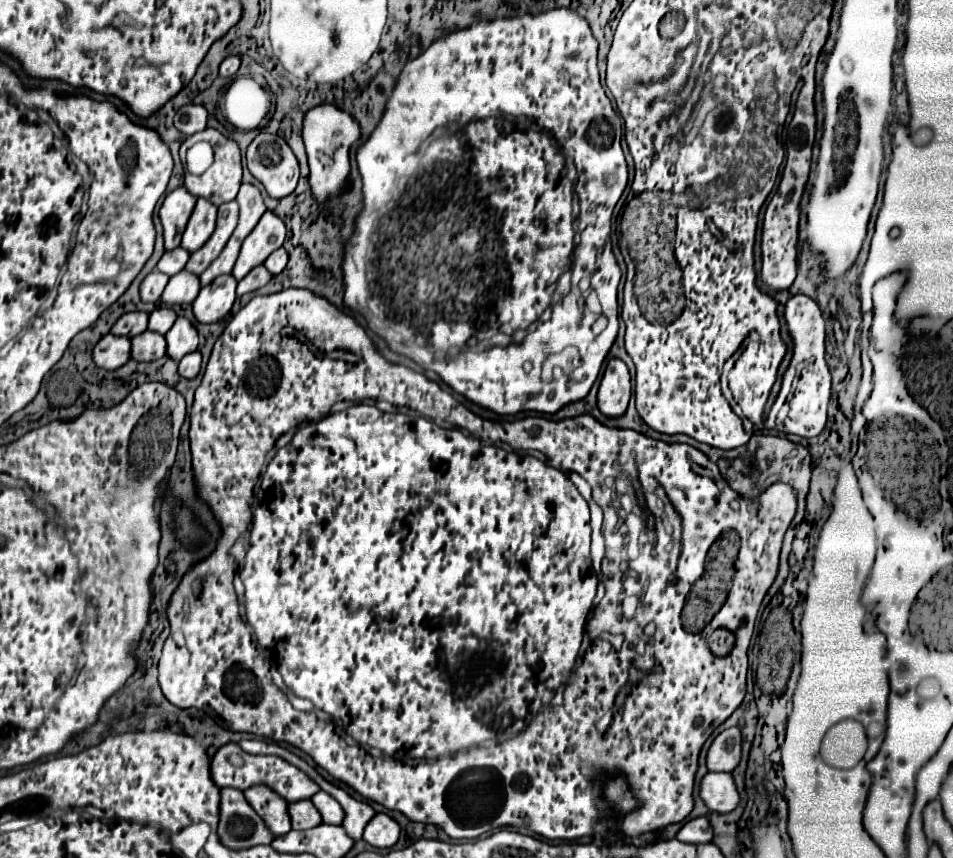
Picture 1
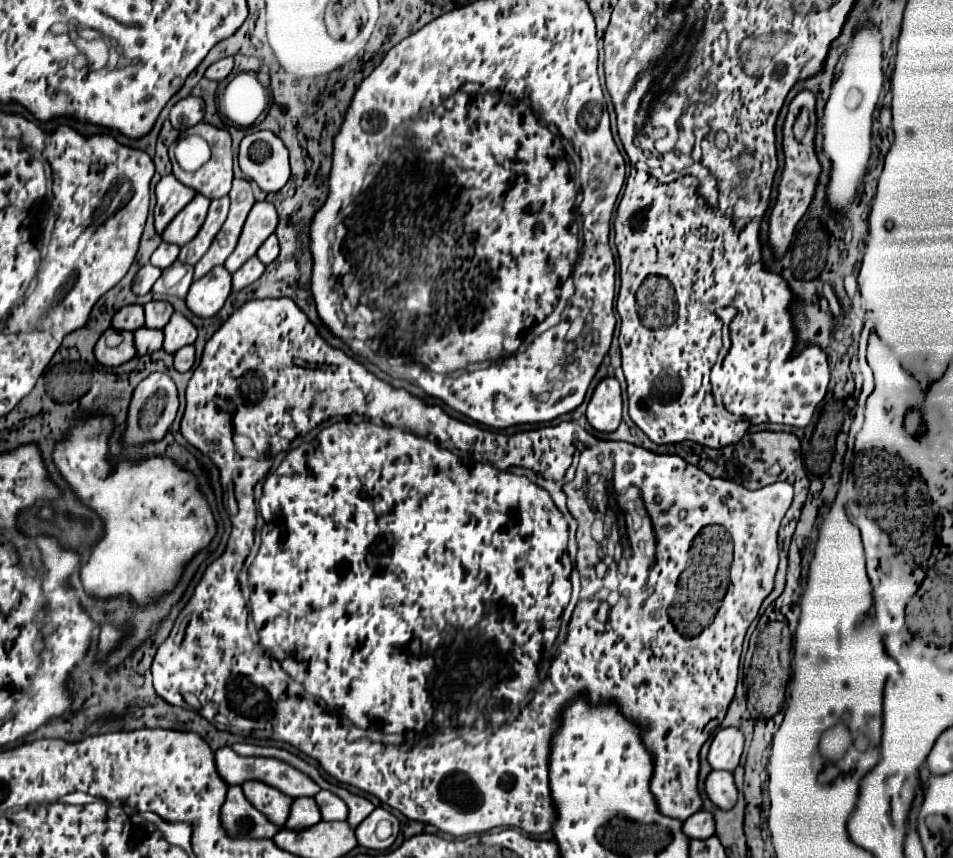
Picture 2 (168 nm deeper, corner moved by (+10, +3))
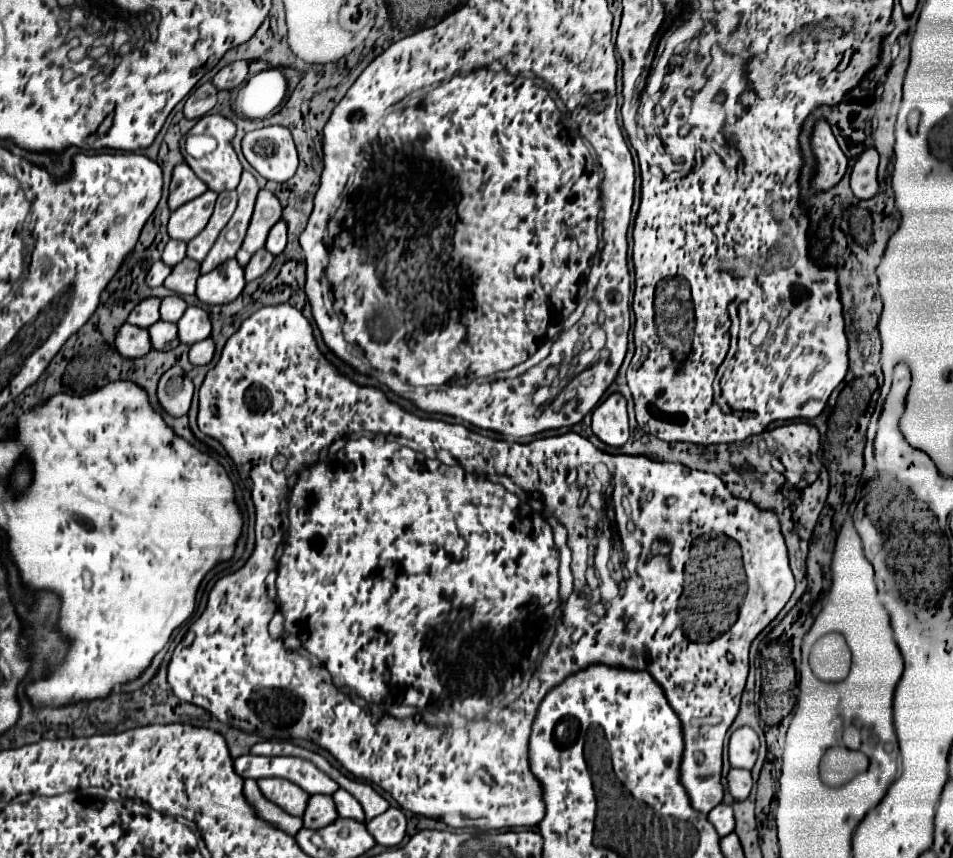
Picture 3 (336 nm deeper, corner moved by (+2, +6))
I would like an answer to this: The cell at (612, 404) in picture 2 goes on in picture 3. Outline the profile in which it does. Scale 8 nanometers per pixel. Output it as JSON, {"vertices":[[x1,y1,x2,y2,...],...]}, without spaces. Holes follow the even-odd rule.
{"vertices":[[620,392,610,394,592,414,592,430,594,434,610,444,622,446,630,432,628,432,628,412,626,412,626,398]]}

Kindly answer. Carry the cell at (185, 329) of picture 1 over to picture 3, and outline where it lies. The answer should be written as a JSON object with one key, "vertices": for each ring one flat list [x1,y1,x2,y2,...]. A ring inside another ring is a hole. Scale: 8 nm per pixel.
{"vertices":[[188,306,176,326,178,326,178,340,188,346,210,336,210,318,198,306]]}

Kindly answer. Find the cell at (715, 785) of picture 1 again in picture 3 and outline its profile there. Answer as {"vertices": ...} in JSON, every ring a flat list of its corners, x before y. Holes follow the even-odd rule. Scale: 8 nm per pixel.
{"vertices":[[732,768,726,776,728,780,728,790,732,794,734,800,746,800,748,794,750,794,750,788,752,788,752,776,750,776,750,770,738,770,738,768]]}

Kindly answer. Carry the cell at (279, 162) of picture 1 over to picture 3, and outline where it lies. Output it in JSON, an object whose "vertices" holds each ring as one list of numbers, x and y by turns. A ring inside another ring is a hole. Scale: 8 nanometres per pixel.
{"vertices":[[284,126,252,130,242,140,242,152,252,168,272,182,286,182,298,170,298,154,292,134]]}

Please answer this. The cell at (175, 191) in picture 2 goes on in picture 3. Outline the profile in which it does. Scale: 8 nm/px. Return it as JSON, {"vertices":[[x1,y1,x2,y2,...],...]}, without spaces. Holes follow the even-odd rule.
{"vertices":[[178,164,174,168,172,174,172,182,170,182,170,196,168,196,168,206,170,210,180,208,184,202,190,202,194,198,198,198,200,194,204,194,208,188,206,184,186,166,186,164]]}

